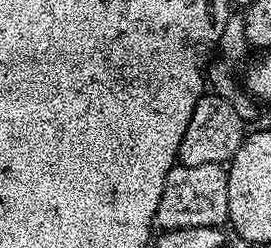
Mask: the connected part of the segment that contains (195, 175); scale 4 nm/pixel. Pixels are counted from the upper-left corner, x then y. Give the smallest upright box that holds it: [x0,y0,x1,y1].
[155,165,229,230]

